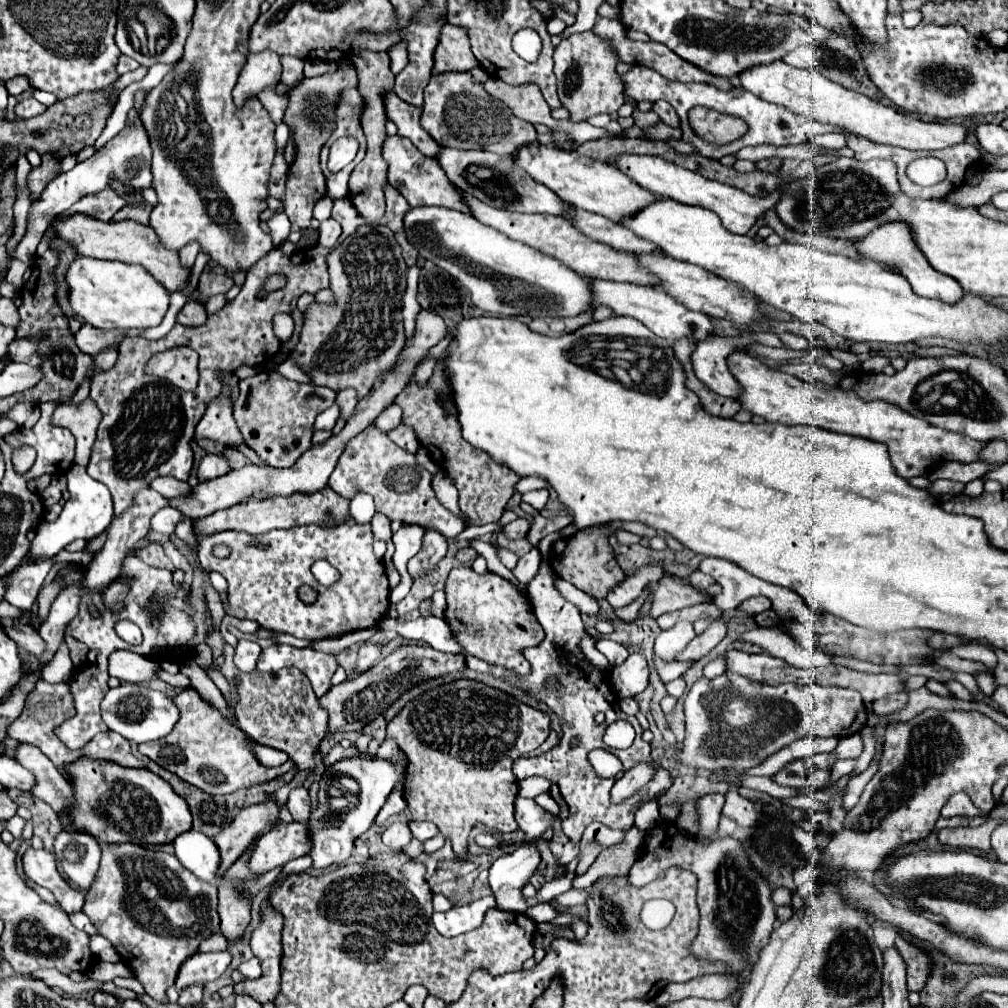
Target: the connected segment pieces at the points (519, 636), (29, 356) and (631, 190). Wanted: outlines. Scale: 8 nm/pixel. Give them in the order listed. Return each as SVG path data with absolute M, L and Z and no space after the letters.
M462 565L450 571L444 593L448 599L446 619L456 633L464 649L490 665L502 665L514 669L520 675L528 673L528 663L522 657L522 649L536 647L544 639L530 603L510 583L494 573L478 575L472 567Z
M38 337L34 339L14 339L8 347L8 357L16 363L30 363L30 365L40 365L40 355L38 355Z
M530 143L518 147L514 159L518 161L518 167L522 167L532 179L538 179L538 183L550 187L562 201L596 215L604 215L614 223L622 223L622 219L636 215L638 211L642 211L642 207L648 207L650 201L660 199L656 193L646 191L622 171L618 171L618 167L598 159L588 159L576 151L560 151L548 145Z

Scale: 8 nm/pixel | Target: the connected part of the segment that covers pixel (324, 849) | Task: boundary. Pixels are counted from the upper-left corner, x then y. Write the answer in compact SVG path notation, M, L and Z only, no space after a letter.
M378 757L342 759L324 771L320 779L320 793L318 793L320 803L312 811L308 823L310 837L314 843L310 851L314 869L324 869L334 863L344 863L352 855L354 841L374 823L378 811L386 803L386 797L394 789L396 781L402 779L402 773L404 773L404 763L378 759Z

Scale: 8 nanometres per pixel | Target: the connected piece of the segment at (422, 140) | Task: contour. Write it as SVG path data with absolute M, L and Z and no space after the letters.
M388 93L386 95L386 113L388 113L388 119L396 123L398 135L410 139L414 143L414 147L418 151L422 151L422 155L432 157L432 159L434 159L434 155L438 155L438 143L420 125L420 115L422 115L420 107L404 103L402 99L398 99L398 95Z

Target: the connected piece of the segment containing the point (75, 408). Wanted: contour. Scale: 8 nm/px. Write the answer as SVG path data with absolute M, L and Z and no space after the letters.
M90 397L80 405L72 405L66 401L58 405L52 415L54 425L62 425L70 429L72 435L76 435L76 463L82 467L86 467L88 463L90 447L96 440L100 419L102 413Z

